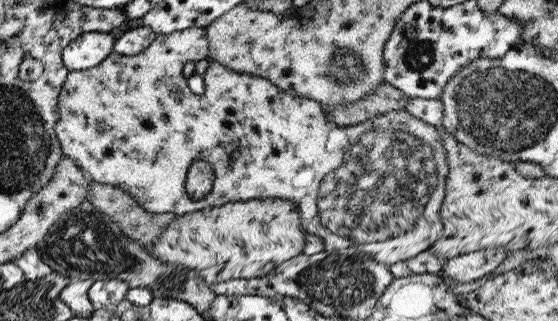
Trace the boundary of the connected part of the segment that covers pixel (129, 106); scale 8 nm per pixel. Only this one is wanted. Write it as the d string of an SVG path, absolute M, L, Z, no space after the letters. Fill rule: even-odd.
M190 26L188 29L174 31L169 34L156 34L150 45L136 55L124 56L112 51L106 59L103 59L94 67L68 72L58 94L58 118L54 123L54 133L59 141L61 153L72 158L92 181L120 188L134 198L144 211L150 213L166 212L184 215L191 211L198 211L207 207L218 207L235 201L253 200L254 198L280 198L292 202L293 206L297 207L302 233L317 235L323 241L324 250L356 249L360 251L360 255L368 255L376 263L385 263L389 266L418 255L426 248L430 248L438 239L442 229L439 207L445 194L444 180L447 177L447 159L440 144L440 129L424 123L421 119L416 119L416 116L410 115L404 108L395 109L386 114L382 113L364 123L339 126L327 118L325 109L317 101L279 91L275 85L272 85L271 81L263 77L256 77L247 73L234 73L225 65L220 65L216 61L211 61L206 71L202 74L204 91L202 95L196 95L187 86L187 79L182 76L182 67L184 67L186 61L197 62L206 57L206 55L207 37L205 28ZM196 160L205 161L210 165L213 171L213 182L211 183L210 191L202 199L193 200L186 193L184 180L188 166L192 161Z

